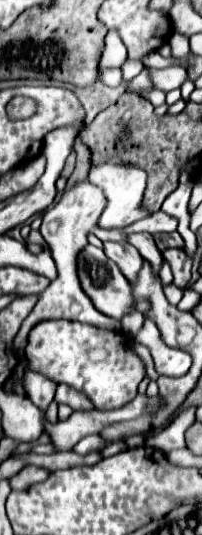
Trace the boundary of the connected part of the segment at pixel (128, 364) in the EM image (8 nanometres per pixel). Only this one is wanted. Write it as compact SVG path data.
M47 320L36 324L36 328L30 330L26 358L30 370L40 372L56 384L64 382L84 392L98 410L114 410L128 404L146 376L146 366L130 348L128 334L74 320Z

